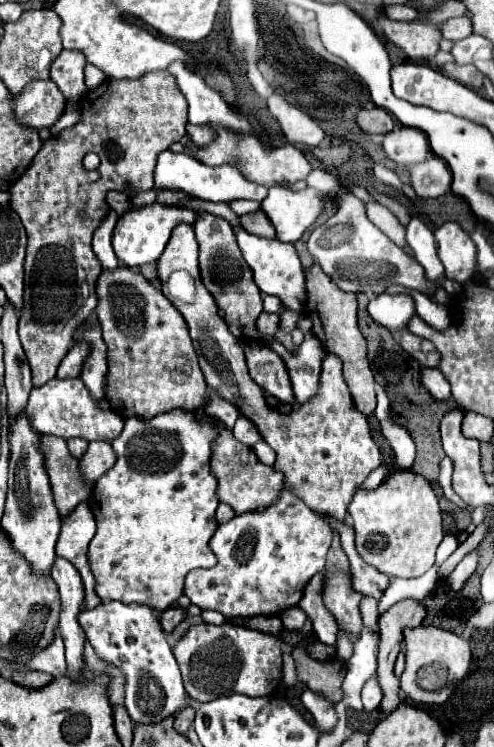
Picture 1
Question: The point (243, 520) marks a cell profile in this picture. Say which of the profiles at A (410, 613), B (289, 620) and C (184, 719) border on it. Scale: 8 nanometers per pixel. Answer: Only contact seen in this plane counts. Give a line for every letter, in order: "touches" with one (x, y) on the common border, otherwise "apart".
A: apart
B: touches (288, 607)
C: apart

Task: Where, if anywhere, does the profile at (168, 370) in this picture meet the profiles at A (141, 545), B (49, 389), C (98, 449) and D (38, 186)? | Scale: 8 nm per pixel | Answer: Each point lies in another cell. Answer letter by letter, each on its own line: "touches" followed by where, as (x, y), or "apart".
A: touches (160, 413)
B: touches (117, 414)
C: apart
D: touches (96, 292)

